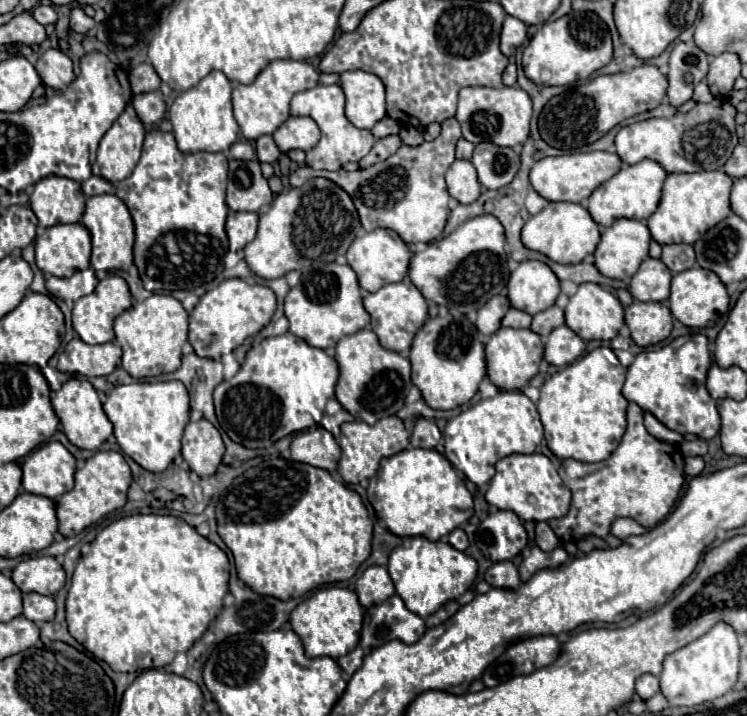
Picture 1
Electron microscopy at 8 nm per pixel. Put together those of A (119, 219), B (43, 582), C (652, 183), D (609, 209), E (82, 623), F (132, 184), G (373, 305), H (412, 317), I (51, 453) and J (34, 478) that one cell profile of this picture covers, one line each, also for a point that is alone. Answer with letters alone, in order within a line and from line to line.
A
B
C D
E
F
G H
I J

